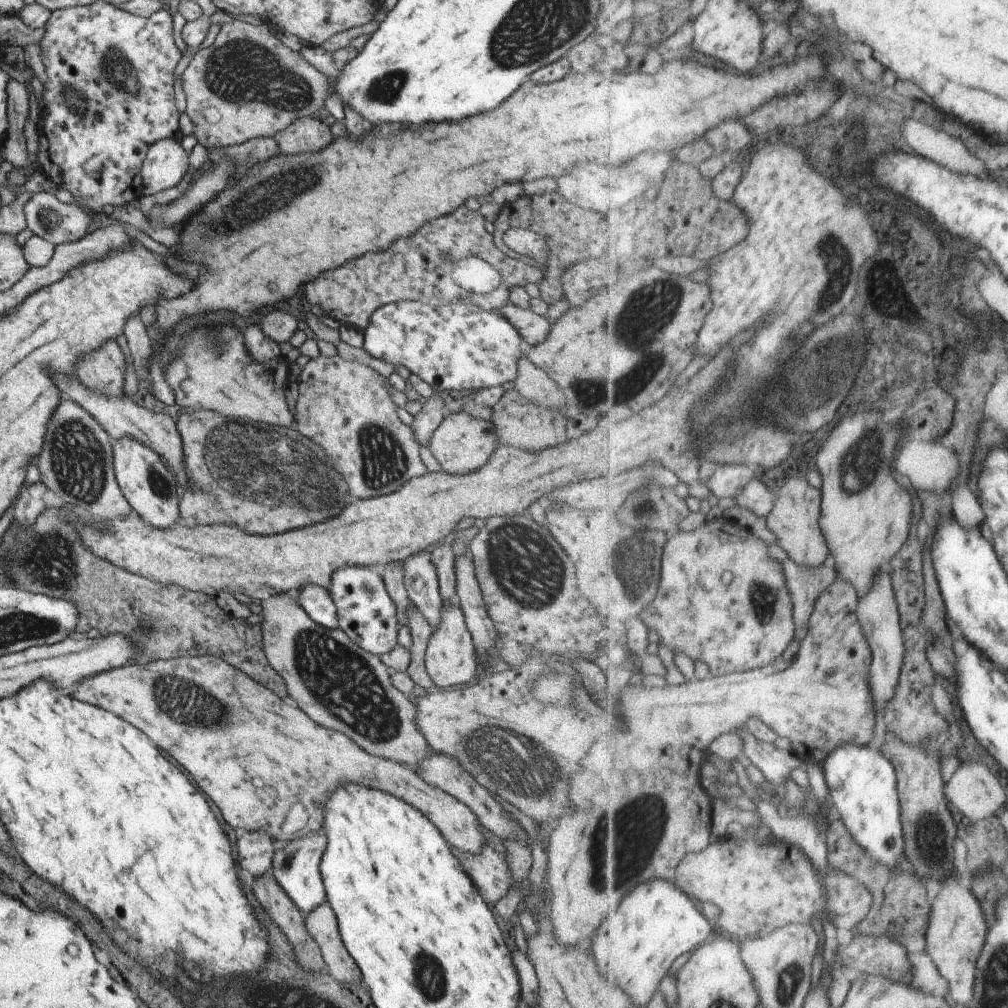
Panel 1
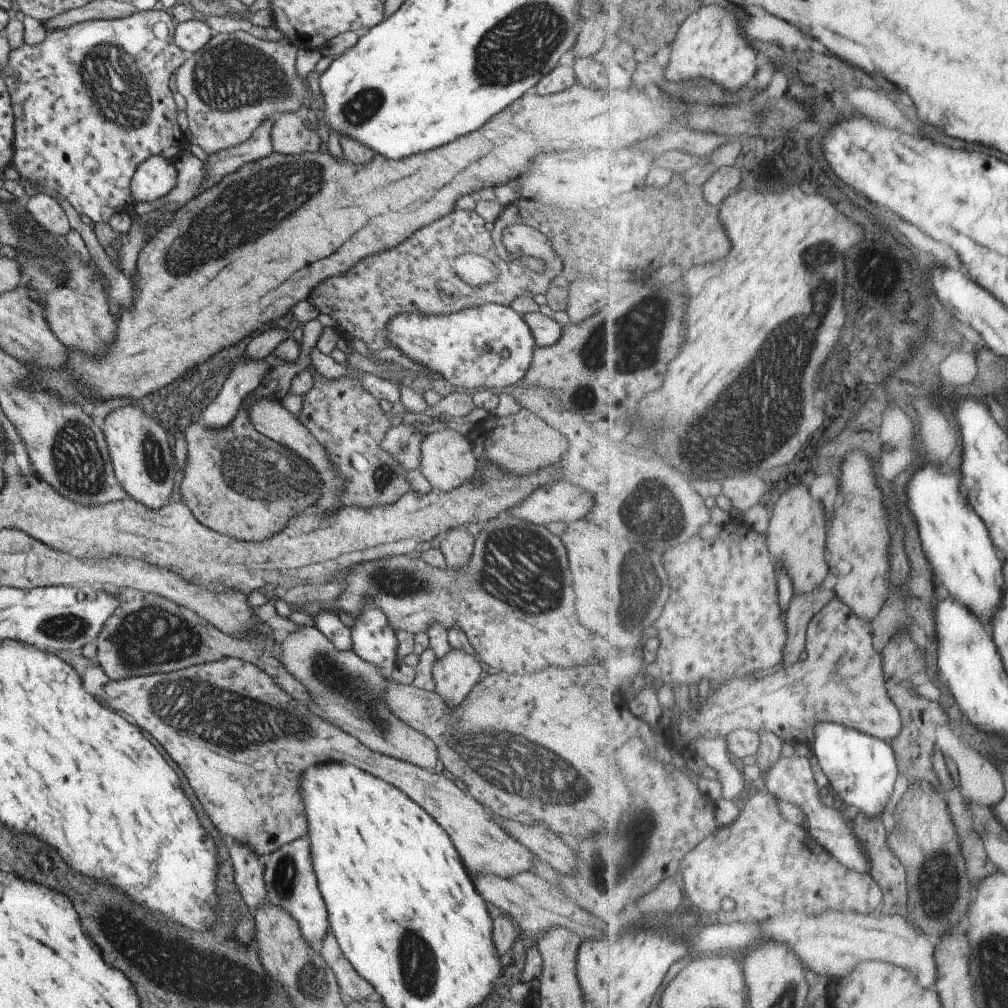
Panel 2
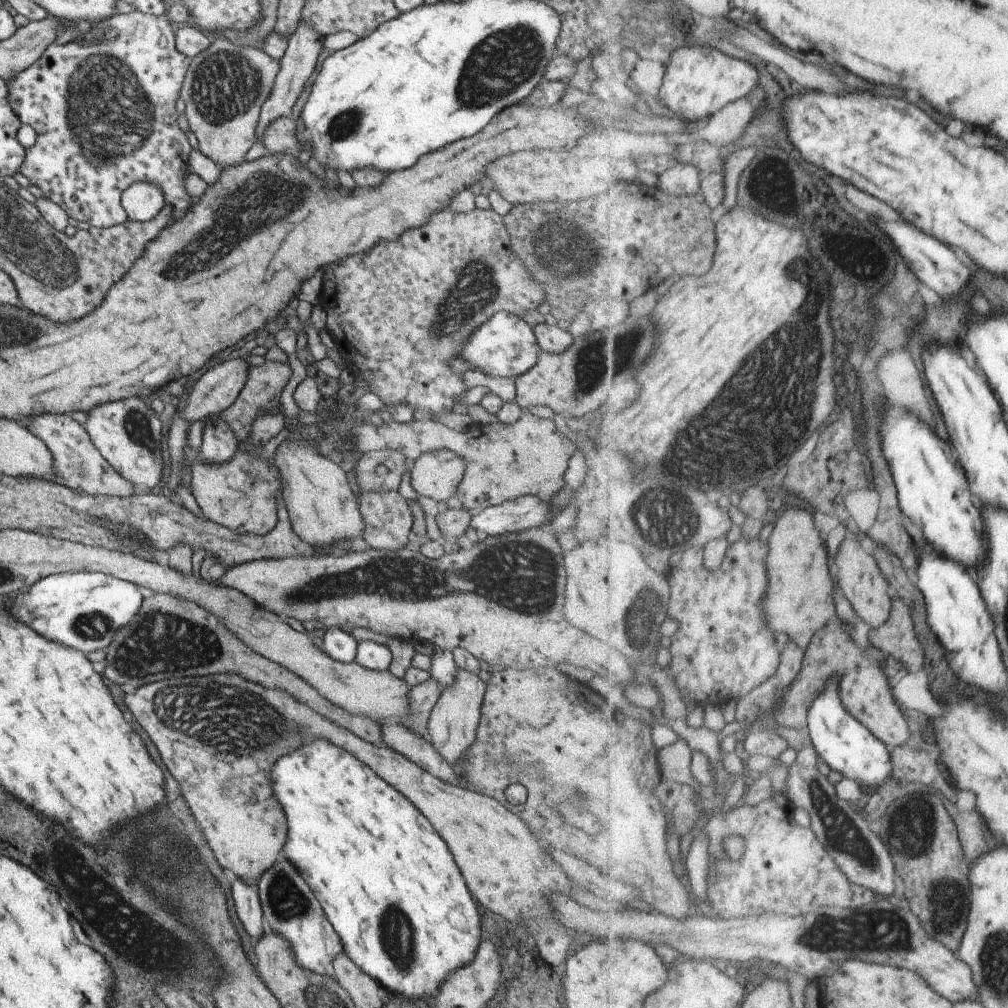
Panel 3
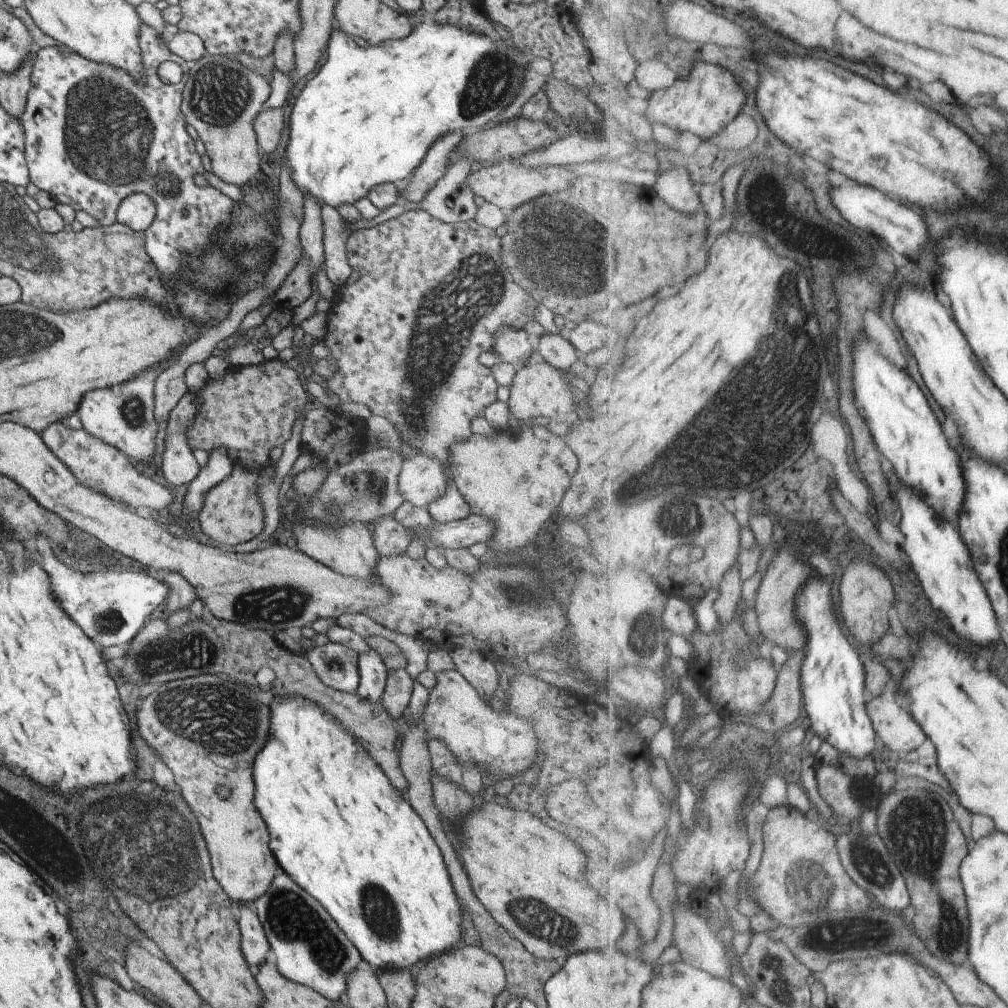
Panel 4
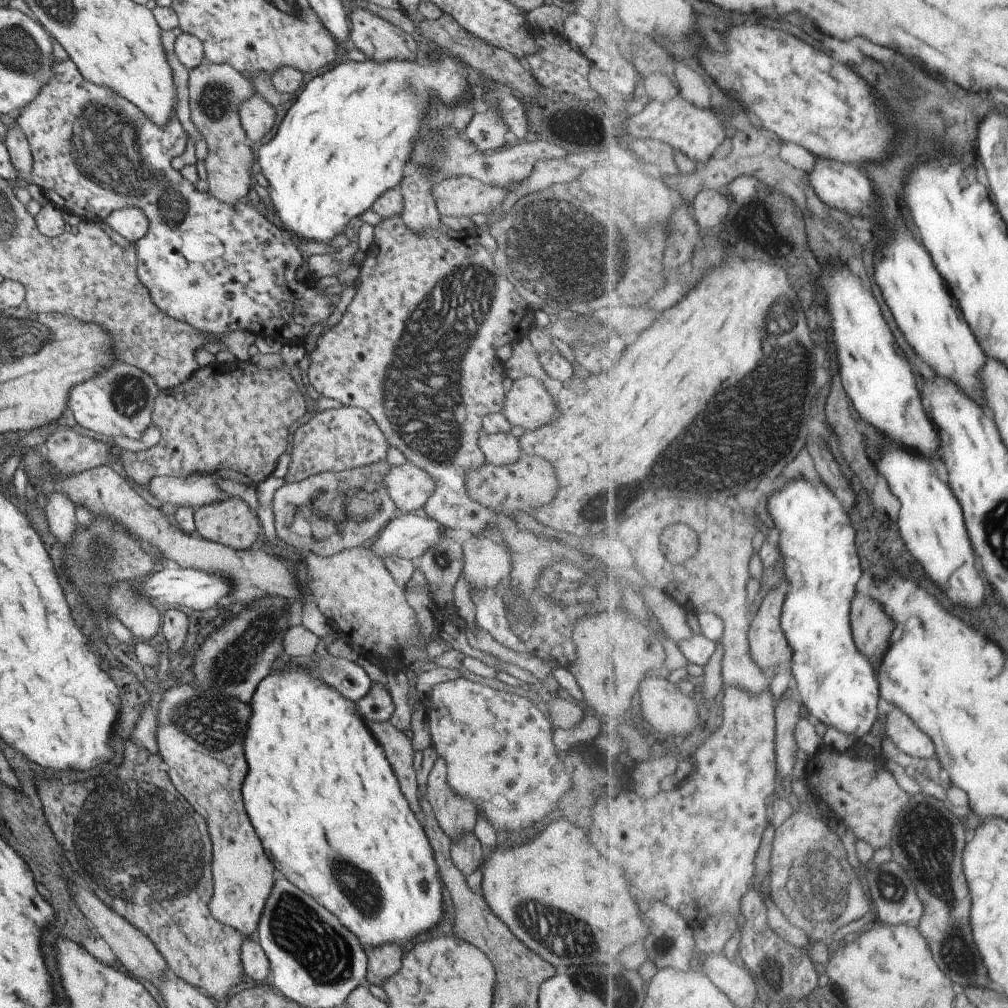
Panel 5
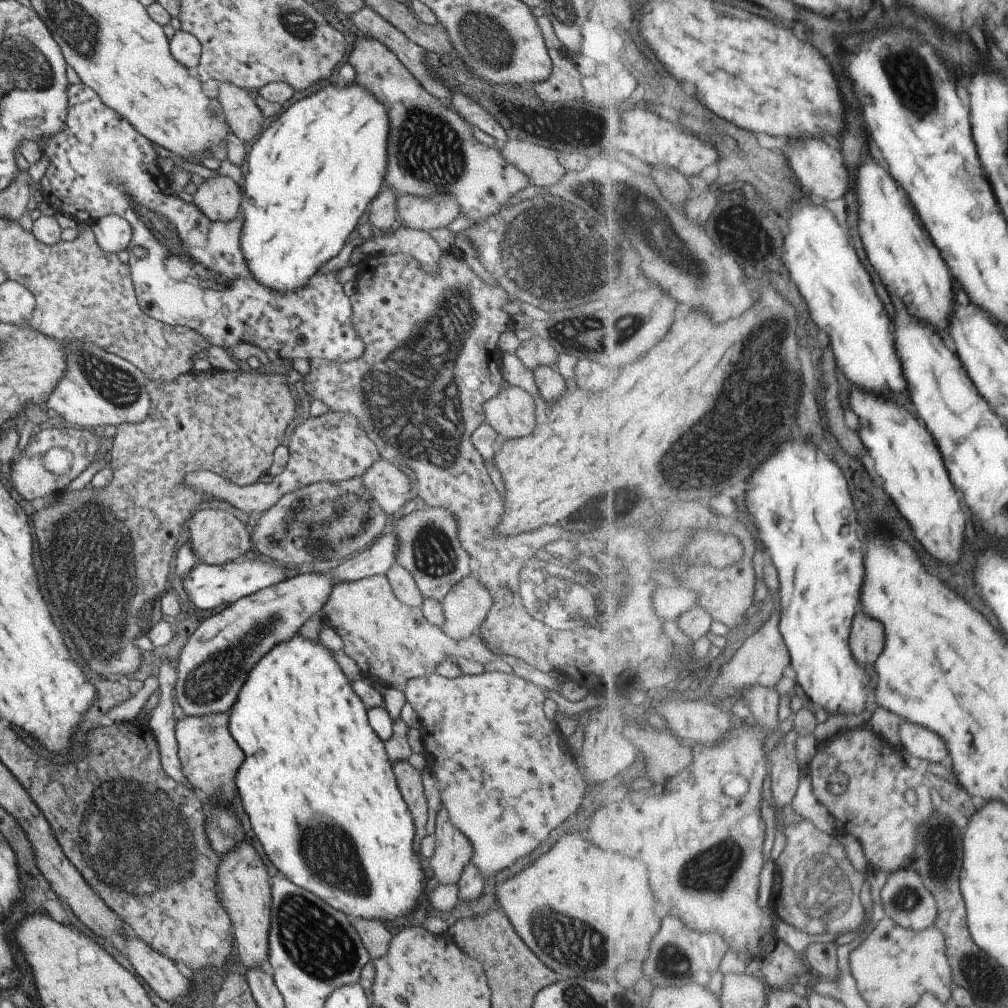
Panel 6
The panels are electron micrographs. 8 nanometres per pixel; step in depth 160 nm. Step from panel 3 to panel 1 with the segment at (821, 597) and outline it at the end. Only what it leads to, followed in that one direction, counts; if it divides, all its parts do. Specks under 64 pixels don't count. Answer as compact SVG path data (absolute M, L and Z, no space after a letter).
M793 478L786 480L771 513L767 516L767 525L775 534L777 544L785 550L787 556L795 559L799 564L819 567L827 563L827 556L831 552L828 540L821 526L823 518L822 489L811 486L807 480Z

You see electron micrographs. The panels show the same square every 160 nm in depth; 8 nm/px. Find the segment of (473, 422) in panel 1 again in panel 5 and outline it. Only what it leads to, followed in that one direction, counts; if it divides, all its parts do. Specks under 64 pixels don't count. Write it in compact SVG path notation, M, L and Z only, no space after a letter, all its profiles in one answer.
M407 460L391 467L384 475L384 483L398 514L419 510L435 488L435 479Z

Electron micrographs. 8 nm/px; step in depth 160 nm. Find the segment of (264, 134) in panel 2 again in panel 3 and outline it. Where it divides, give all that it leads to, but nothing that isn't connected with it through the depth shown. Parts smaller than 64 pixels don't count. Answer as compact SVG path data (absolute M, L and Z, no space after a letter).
M300 23L288 36L288 45L285 47L283 56L280 58L279 72L276 74L269 96L260 106L254 132L254 141L255 139L262 140L262 134L270 122L281 117L291 116L291 108L293 108L297 96L303 90L307 78L313 72L313 67L315 66L315 62L317 62L317 56L319 56L319 52L322 49L322 40L322 35Z

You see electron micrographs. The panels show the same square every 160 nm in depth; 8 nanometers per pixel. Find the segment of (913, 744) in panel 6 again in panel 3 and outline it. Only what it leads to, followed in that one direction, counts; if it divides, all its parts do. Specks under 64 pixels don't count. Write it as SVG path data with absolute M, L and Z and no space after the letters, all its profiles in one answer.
M838 619L829 621L821 627L810 640L810 645L805 648L805 658L801 672L795 680L784 690L784 696L779 704L769 708L762 704L758 713L758 721L768 713L775 714L779 726L801 729L808 728L808 710L813 702L826 689L830 679L840 679L840 696L842 705L849 714L860 719L865 726L872 730L881 742L889 746L903 746L909 744L911 732L907 728L907 722L903 718L903 712L895 703L892 686L887 682L887 675L881 660L877 660L877 654L883 654L876 646L861 648L855 638L851 636L854 629L846 627Z

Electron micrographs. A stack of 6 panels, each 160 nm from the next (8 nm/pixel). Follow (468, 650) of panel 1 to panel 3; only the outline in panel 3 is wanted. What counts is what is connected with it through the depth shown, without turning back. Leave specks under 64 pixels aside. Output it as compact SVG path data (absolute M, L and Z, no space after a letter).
M457 669L450 685L440 689L435 704L431 707L427 722L426 734L432 747L449 763L457 762L466 748L474 741L480 704L484 693L484 677L472 672Z

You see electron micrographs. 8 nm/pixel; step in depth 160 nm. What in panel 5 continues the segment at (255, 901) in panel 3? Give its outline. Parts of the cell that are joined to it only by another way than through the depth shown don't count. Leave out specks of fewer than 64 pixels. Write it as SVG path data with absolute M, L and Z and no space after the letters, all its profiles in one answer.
M255 936L242 937L240 946L240 965L242 971L254 981L268 982L269 963L259 941Z

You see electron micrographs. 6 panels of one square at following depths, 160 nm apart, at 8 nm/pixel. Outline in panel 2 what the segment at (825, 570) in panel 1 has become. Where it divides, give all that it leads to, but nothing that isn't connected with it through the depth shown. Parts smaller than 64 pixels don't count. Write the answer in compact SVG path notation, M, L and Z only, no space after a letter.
M817 587L809 593L794 593L787 608L788 645L784 650L783 667L794 665L806 650L808 626L813 617L837 596L834 589Z

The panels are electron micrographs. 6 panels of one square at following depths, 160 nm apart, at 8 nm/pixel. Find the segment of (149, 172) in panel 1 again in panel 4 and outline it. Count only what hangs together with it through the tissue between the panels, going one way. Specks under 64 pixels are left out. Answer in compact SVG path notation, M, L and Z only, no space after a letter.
M131 193L119 201L116 222L134 231L145 231L153 222L155 207L153 201L143 193Z

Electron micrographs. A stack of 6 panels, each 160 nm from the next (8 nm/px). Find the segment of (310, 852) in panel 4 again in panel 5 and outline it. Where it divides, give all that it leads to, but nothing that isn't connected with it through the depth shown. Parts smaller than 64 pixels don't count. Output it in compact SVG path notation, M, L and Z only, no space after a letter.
M283 668L281 674L269 674L257 683L257 690L251 698L251 718L243 742L245 760L249 772L240 788L242 803L261 846L279 870L293 886L308 894L317 904L328 910L342 927L352 932L362 948L380 947L381 945L401 945L415 938L417 934L437 926L441 920L441 882L433 858L432 848L425 836L420 820L409 808L401 794L397 779L385 758L383 749L377 744L364 722L359 718L356 703L342 697L335 689L326 685L321 679L312 678L300 668Z

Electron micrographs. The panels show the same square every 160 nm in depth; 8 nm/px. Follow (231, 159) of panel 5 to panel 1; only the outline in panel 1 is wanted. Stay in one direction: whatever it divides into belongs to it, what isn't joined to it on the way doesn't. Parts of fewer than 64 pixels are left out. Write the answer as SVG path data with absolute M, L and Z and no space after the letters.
M234 20L220 24L212 44L194 50L182 72L185 112L193 125L193 136L205 146L224 147L257 137L273 137L296 118L319 115L325 109L324 100L331 94L333 82L317 72L297 51L285 47L274 37L276 28L262 21L260 24Z

